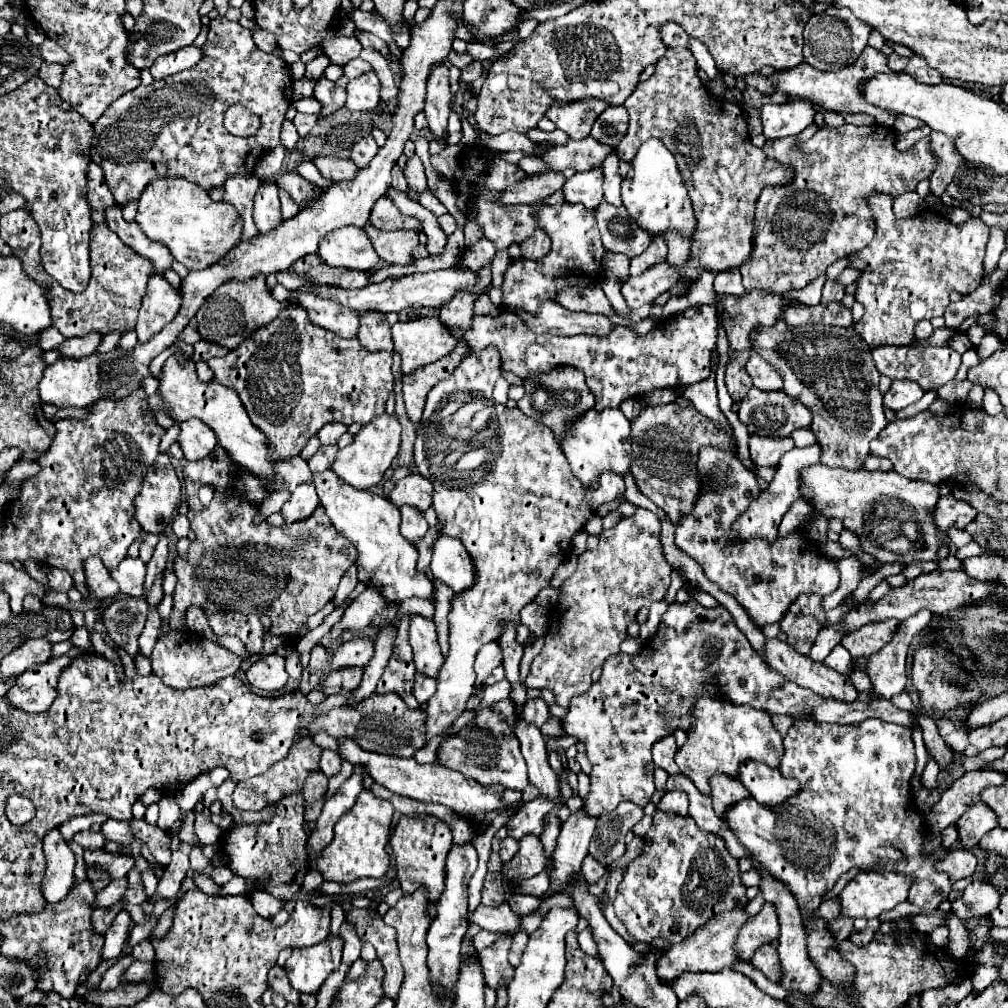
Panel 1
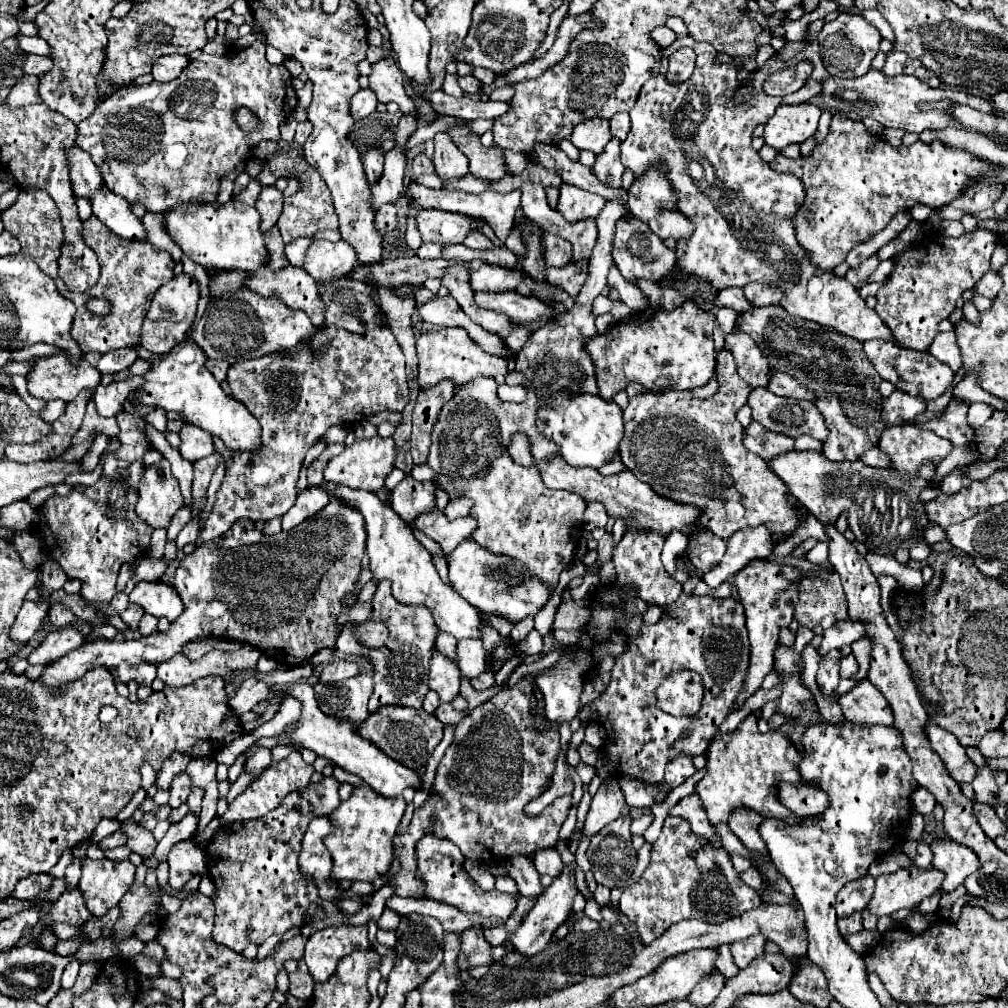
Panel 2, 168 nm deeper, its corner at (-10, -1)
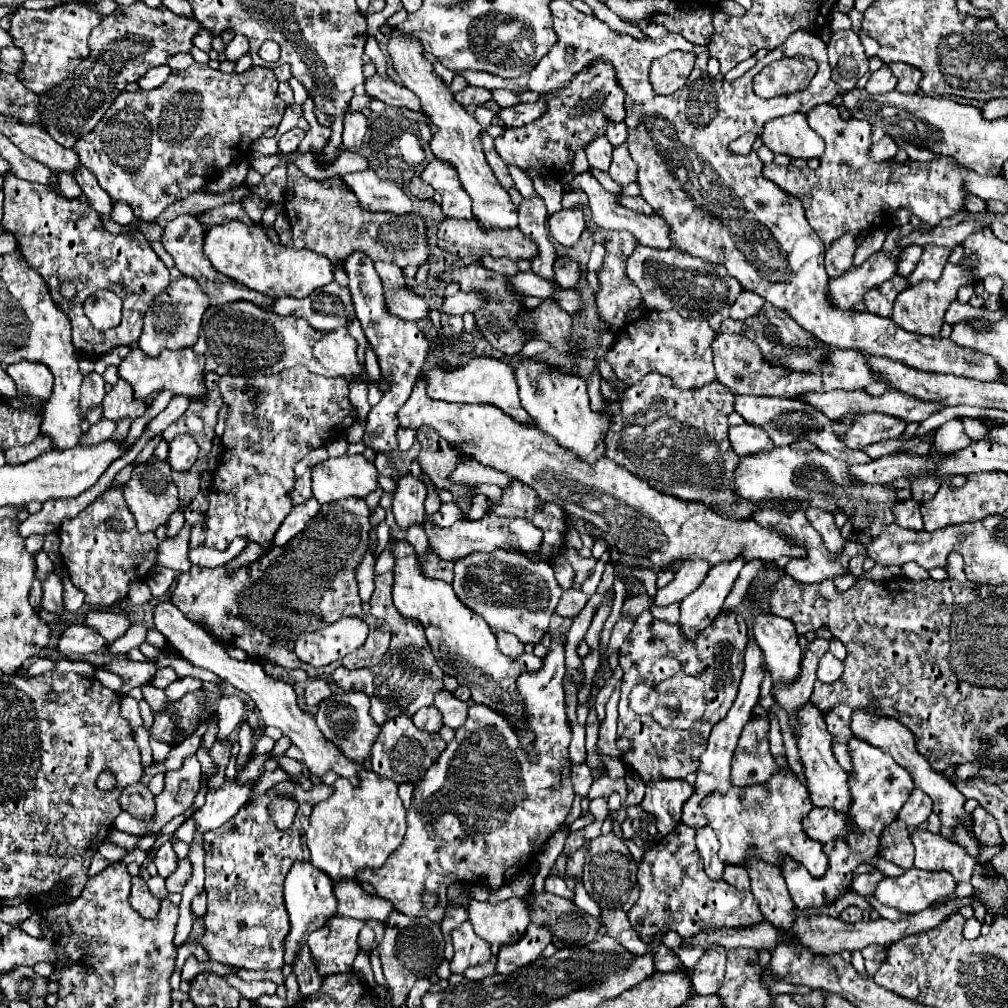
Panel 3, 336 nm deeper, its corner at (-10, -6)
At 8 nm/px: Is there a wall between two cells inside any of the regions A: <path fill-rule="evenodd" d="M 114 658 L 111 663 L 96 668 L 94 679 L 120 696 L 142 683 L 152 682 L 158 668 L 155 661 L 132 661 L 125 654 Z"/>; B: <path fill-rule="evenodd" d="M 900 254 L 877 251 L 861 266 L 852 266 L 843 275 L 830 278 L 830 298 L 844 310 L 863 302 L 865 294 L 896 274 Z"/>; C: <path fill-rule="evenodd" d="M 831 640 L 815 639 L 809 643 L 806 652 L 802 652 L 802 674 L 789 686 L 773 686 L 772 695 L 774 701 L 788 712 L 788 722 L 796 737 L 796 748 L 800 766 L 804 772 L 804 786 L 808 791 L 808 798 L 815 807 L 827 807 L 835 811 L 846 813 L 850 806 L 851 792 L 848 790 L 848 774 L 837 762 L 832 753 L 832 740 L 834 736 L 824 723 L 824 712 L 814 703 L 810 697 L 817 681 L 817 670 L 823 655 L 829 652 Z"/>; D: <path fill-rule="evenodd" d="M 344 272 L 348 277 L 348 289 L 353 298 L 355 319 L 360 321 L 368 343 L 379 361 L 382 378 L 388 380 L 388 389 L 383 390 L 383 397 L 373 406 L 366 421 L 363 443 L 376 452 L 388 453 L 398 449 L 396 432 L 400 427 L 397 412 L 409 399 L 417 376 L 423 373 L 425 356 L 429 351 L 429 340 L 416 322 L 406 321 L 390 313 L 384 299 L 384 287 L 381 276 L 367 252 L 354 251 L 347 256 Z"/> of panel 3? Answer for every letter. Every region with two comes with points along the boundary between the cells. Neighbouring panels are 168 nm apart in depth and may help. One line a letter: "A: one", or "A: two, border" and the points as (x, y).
A: two, border (101, 668), (115, 672), (126, 681), (122, 693)
B: one
C: two, border (809, 700), (801, 704), (792, 713), (793, 730)
D: one

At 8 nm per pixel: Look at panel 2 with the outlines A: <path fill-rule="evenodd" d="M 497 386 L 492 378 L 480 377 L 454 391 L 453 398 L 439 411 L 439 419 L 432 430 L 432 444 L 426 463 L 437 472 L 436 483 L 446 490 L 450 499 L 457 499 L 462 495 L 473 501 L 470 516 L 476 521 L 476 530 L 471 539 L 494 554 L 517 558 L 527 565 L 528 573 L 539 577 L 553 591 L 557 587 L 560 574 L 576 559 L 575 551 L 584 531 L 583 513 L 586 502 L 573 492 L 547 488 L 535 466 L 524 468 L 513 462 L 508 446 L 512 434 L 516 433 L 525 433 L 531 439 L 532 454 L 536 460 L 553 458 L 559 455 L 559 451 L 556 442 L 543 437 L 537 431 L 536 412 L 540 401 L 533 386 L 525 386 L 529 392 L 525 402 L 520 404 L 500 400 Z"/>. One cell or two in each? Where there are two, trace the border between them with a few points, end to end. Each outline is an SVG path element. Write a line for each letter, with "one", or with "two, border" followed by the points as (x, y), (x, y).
A: one

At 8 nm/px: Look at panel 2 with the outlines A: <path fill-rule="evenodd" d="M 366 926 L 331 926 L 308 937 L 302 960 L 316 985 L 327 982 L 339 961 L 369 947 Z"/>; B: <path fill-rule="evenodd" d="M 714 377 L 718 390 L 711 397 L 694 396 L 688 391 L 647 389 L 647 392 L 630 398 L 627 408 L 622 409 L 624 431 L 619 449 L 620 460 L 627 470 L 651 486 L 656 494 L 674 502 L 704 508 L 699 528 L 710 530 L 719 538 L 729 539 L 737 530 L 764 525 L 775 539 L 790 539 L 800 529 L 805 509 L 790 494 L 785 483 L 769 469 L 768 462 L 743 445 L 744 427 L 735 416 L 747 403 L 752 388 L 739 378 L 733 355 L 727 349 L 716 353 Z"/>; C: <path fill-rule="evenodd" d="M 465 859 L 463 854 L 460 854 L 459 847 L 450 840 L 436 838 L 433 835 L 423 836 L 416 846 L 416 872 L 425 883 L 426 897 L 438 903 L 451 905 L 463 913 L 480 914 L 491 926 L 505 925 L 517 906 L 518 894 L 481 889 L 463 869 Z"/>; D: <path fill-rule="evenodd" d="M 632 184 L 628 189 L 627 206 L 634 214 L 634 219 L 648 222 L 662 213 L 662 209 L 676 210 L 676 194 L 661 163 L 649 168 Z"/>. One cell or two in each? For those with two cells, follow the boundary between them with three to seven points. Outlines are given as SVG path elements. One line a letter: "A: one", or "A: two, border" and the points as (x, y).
A: one
B: one
C: one
D: one

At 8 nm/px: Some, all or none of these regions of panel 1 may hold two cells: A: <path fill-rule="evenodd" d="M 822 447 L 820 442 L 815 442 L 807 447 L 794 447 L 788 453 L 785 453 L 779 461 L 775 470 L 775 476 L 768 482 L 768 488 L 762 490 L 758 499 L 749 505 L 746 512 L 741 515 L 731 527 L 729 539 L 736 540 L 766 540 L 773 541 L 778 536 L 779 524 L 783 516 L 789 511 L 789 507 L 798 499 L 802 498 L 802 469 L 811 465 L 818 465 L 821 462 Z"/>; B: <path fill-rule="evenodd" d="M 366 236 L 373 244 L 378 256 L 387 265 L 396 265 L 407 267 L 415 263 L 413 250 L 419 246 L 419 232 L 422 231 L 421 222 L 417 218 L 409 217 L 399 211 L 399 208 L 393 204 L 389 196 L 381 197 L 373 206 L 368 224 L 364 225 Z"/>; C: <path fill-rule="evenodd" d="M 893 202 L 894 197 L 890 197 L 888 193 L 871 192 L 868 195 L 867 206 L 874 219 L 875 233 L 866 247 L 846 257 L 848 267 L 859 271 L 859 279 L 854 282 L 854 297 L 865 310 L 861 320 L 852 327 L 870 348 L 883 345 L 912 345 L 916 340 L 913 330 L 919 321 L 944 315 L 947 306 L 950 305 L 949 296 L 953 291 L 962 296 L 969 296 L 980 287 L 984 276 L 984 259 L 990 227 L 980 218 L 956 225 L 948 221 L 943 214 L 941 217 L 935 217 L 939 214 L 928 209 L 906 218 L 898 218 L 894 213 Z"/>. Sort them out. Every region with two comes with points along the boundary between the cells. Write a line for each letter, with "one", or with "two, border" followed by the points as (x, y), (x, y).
A: one
B: two, border (368, 224), (381, 230), (414, 228), (418, 232)
C: one

